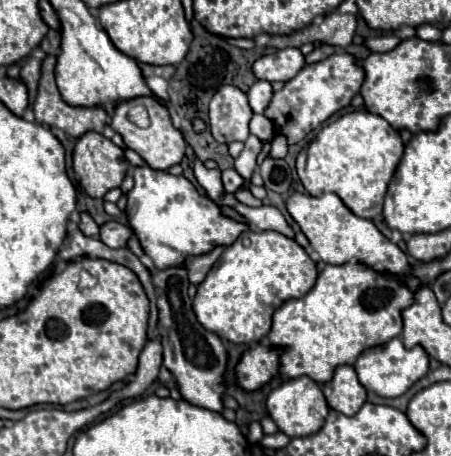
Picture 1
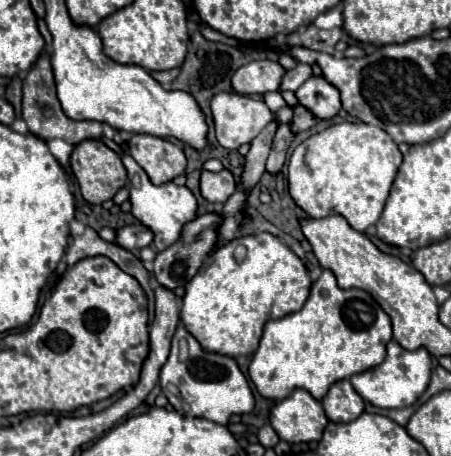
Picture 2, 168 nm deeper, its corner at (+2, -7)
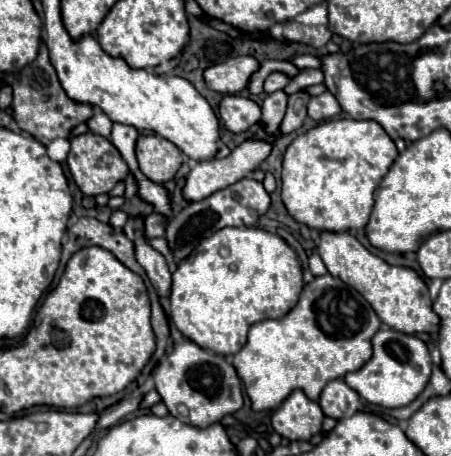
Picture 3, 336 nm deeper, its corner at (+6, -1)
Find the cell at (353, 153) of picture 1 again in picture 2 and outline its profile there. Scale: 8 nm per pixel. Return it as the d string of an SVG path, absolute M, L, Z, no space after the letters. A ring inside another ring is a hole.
M340 122L306 140L304 164L298 170L306 168L308 174L290 174L292 160L288 162L288 192L292 200L310 218L342 214L354 230L364 232L376 224L384 210L390 186L402 164L402 154L382 128L364 122Z

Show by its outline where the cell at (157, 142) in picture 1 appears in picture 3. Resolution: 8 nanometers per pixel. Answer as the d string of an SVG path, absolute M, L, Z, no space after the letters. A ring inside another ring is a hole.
M158 134L138 136L136 158L142 174L158 184L172 180L178 168L182 166L182 152Z

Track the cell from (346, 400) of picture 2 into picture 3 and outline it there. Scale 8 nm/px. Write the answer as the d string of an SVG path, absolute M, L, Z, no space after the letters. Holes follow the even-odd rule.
M336 378L324 386L318 404L326 416L340 420L352 416L358 410L360 396L342 378Z

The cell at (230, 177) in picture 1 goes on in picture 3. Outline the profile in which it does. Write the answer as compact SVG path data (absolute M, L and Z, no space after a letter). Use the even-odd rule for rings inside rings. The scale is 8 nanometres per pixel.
M246 140L238 148L230 152L230 156L222 160L202 160L194 170L190 170L184 186L184 196L190 202L198 202L214 194L216 190L222 190L226 186L232 186L234 182L246 178L266 156L270 154L268 142L256 142Z

